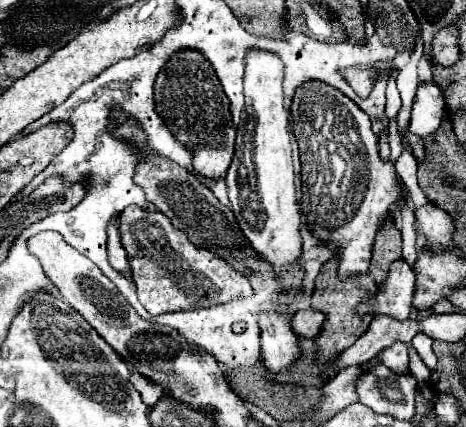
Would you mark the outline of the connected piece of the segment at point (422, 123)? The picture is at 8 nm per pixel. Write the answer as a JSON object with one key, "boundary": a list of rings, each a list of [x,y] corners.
{"boundary":[[[423,83],[417,87],[415,105],[411,111],[409,131],[417,137],[427,137],[437,131],[445,107],[443,93],[437,83]]]}

